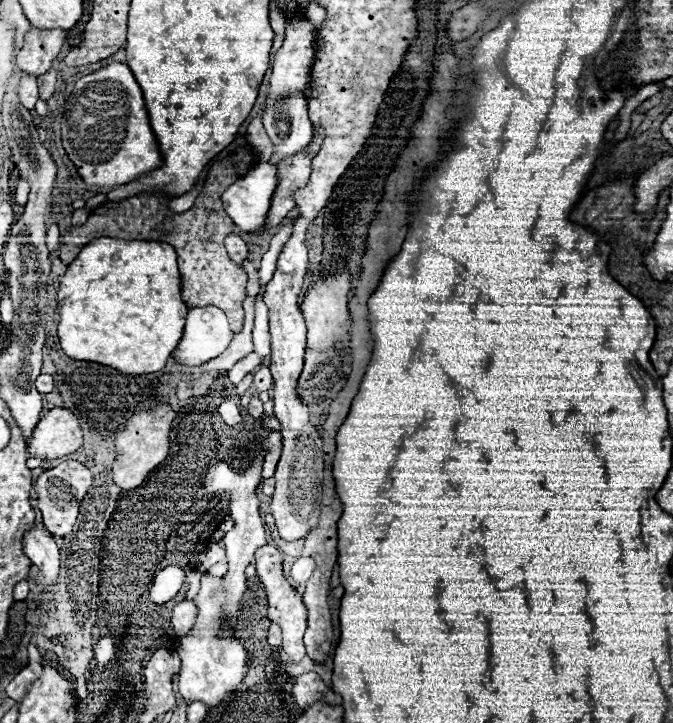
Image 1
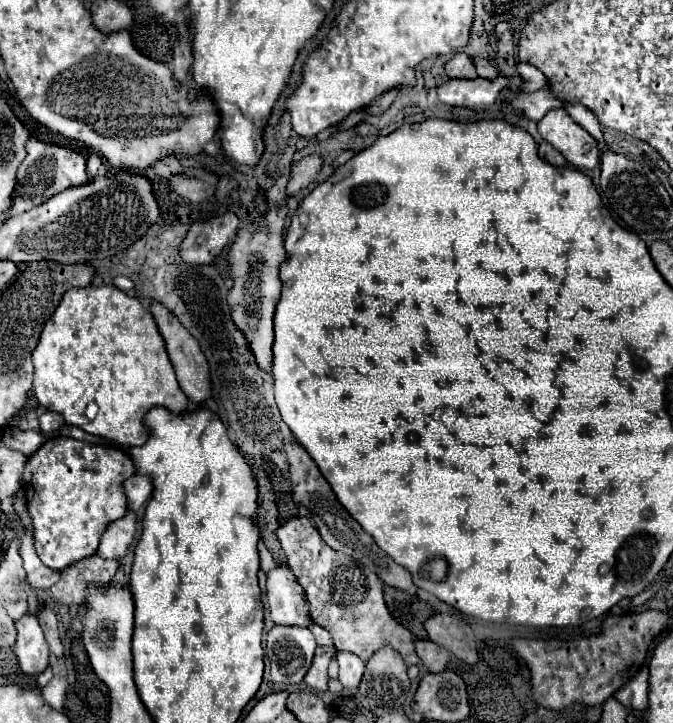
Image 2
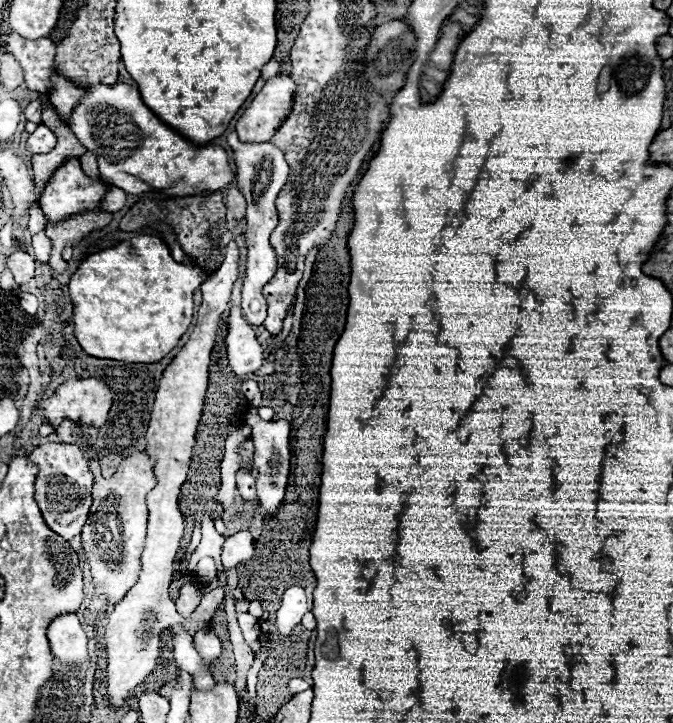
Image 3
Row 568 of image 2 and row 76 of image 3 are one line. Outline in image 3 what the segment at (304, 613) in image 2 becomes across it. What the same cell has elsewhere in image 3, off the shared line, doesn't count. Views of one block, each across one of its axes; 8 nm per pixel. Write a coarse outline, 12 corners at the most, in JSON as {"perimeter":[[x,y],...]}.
{"perimeter":[[266,80],[236,122],[242,142],[266,142],[290,114],[296,84]]}

